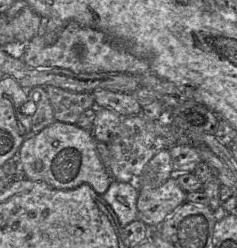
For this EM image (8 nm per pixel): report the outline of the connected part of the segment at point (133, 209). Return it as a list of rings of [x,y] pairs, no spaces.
[[[112,180],[102,199],[117,216],[122,228],[138,219],[137,199],[139,189],[135,183]]]

